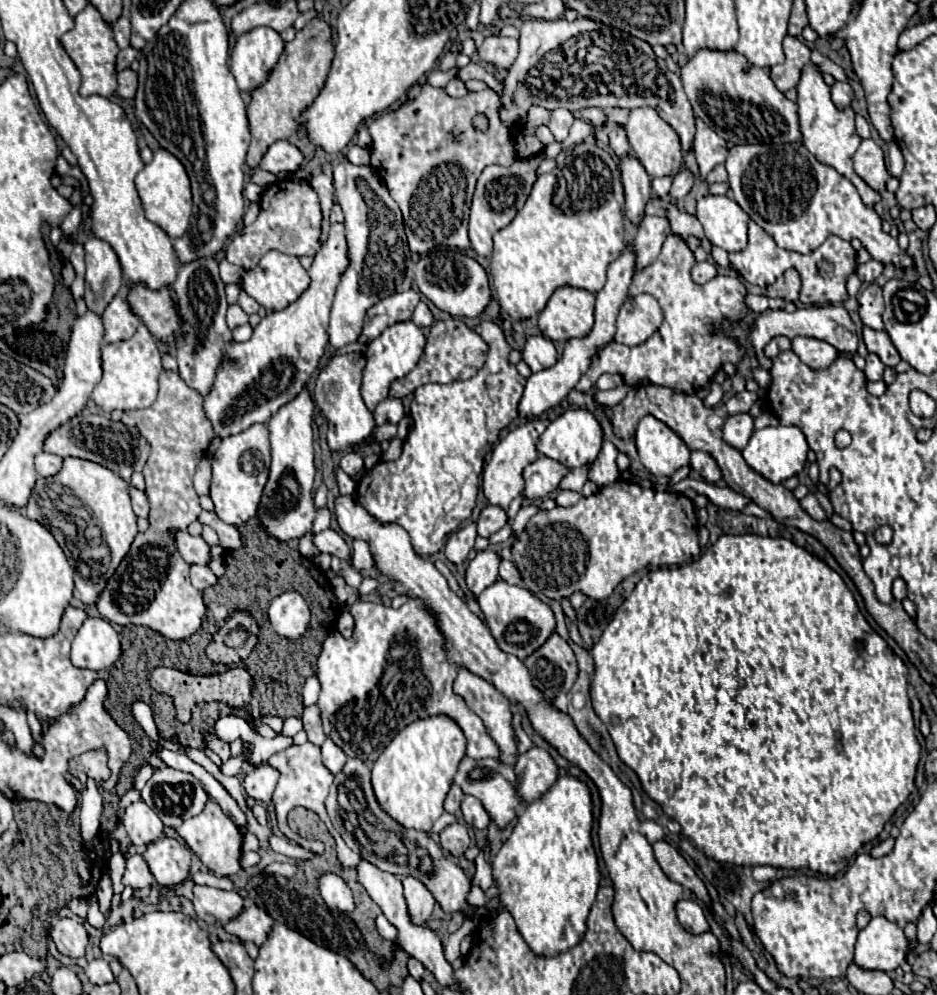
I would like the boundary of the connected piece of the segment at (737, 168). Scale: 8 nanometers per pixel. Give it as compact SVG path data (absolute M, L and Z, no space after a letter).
M780 143L780 145L734 145L728 151L726 159L726 171L730 175L730 189L734 193L736 203L750 215L752 221L756 221L766 233L774 237L774 241L782 249L798 251L798 253L810 253L816 249L828 235L838 235L844 241L860 239L862 245L868 249L868 253L884 263L892 265L898 271L910 271L914 269L914 257L900 249L898 239L882 231L882 219L878 213L870 207L866 207L856 191L856 187L842 175L838 175L832 167L826 167L806 151L802 143Z

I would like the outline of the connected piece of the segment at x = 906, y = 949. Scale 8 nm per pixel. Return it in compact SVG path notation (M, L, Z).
M874 917L860 933L856 941L854 963L864 969L894 971L906 961L910 953L910 939L904 929L886 917Z

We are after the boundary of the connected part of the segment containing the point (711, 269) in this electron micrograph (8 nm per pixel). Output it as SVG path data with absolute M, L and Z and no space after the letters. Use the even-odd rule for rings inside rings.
M696 263L694 267L692 267L692 279L694 279L694 283L706 283L706 281L710 281L712 277L716 275L716 267L714 265L710 265L710 263Z

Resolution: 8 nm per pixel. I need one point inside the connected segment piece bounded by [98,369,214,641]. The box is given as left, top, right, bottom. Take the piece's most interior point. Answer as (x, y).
(152, 588)

